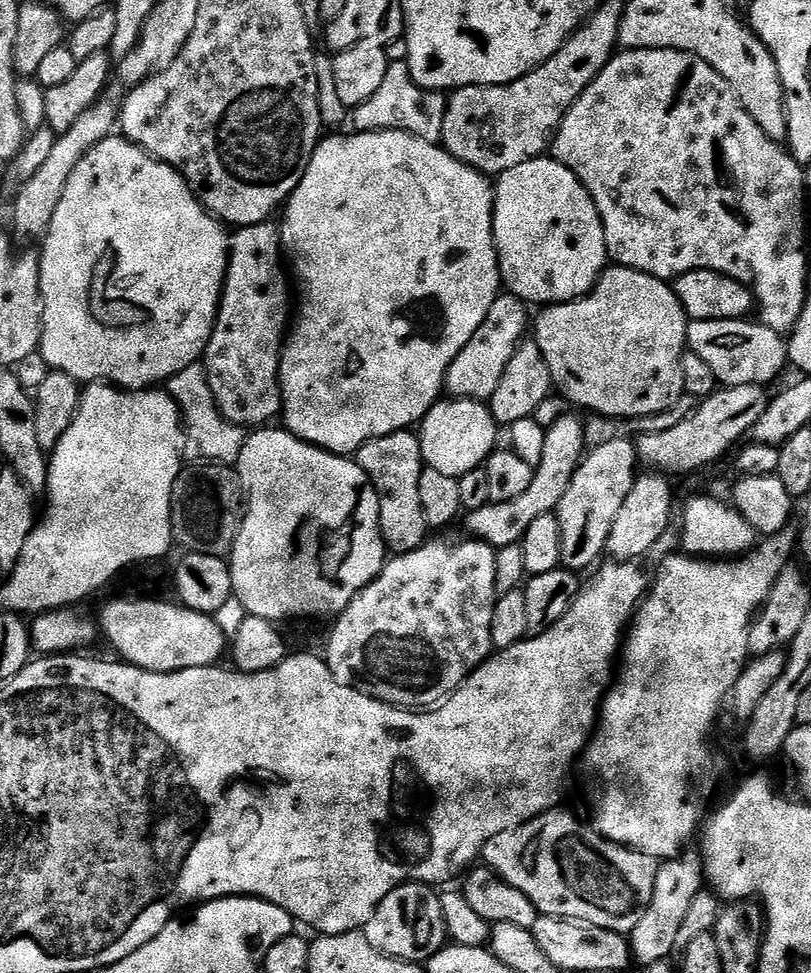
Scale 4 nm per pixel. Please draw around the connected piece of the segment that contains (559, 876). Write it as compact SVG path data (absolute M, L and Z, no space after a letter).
M560 811L543 812L514 830L494 834L494 838L484 844L483 863L506 882L510 882L510 886L522 890L522 894L526 894L526 898L534 902L537 913L541 916L558 916L582 924L593 924L606 930L632 933L634 926L642 922L642 914L646 914L650 898L654 898L657 857L616 844L601 836L595 827L587 823L579 824L570 813Z

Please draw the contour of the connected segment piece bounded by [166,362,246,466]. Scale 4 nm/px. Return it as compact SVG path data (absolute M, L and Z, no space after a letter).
M203 363L191 364L186 366L186 370L174 374L172 379L167 381L166 388L180 408L191 443L193 440L197 450L204 455L201 457L208 462L235 465L237 458L242 454L246 432L241 425L230 422L220 413L220 407L217 406L214 394L210 390Z

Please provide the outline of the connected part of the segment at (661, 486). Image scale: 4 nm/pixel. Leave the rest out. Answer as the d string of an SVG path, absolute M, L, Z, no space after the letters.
M664 474L648 475L652 476L637 475L626 502L622 502L622 510L618 510L618 518L614 518L614 526L610 526L606 552L613 561L639 561L639 556L646 555L663 538L672 520L672 484L668 481L671 479Z

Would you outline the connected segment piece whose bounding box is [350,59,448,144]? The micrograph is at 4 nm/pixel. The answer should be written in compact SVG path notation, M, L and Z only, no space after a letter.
M393 59L387 68L385 81L378 86L374 97L362 106L353 109L351 123L356 132L399 131L410 132L431 144L441 141L442 122L448 109L447 95L444 92L420 88L410 74L407 61Z

